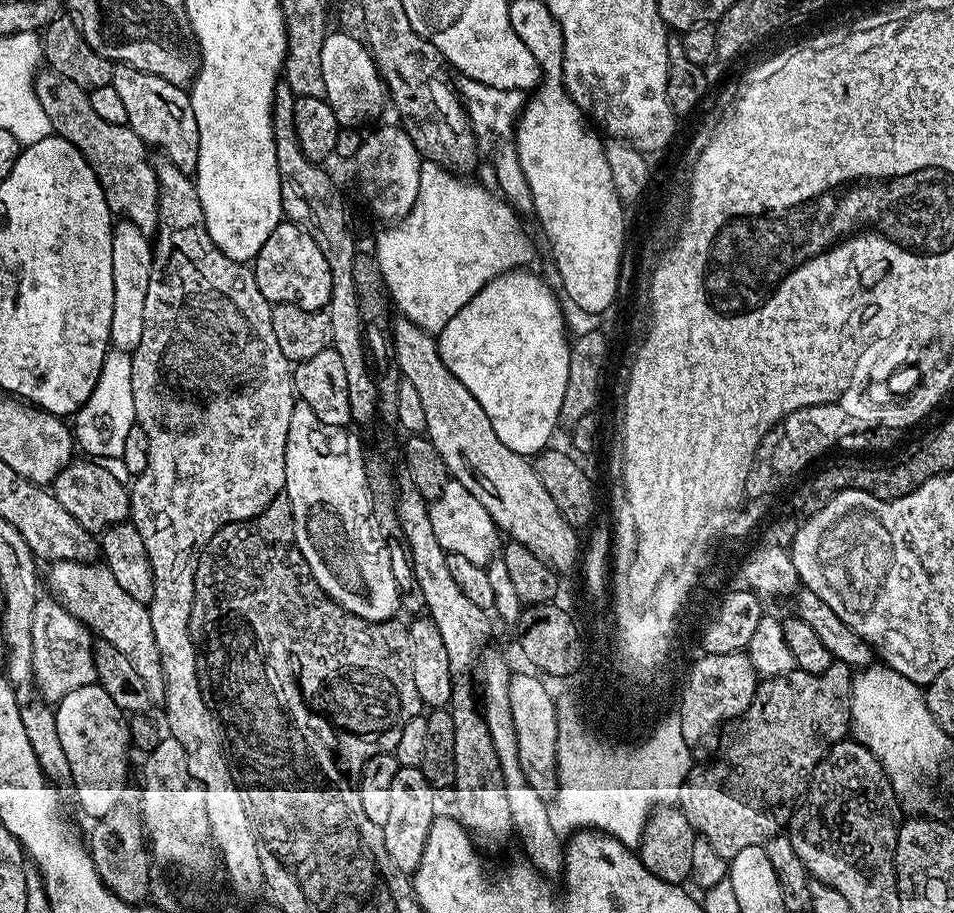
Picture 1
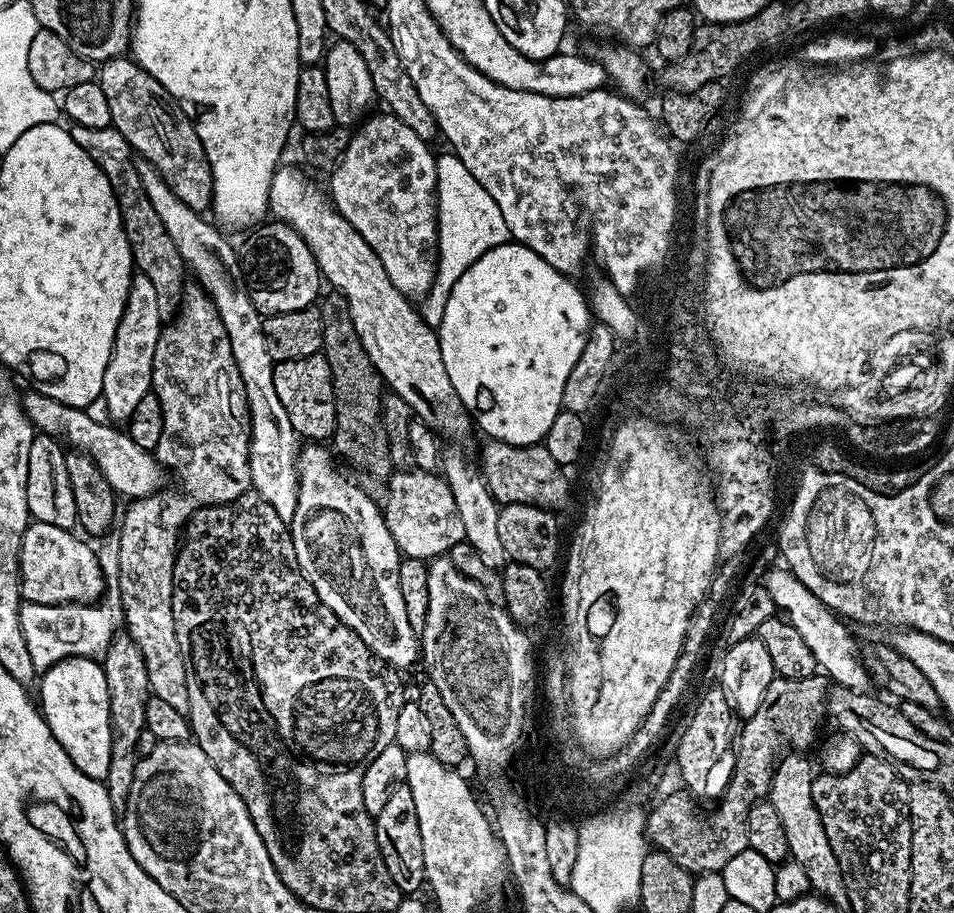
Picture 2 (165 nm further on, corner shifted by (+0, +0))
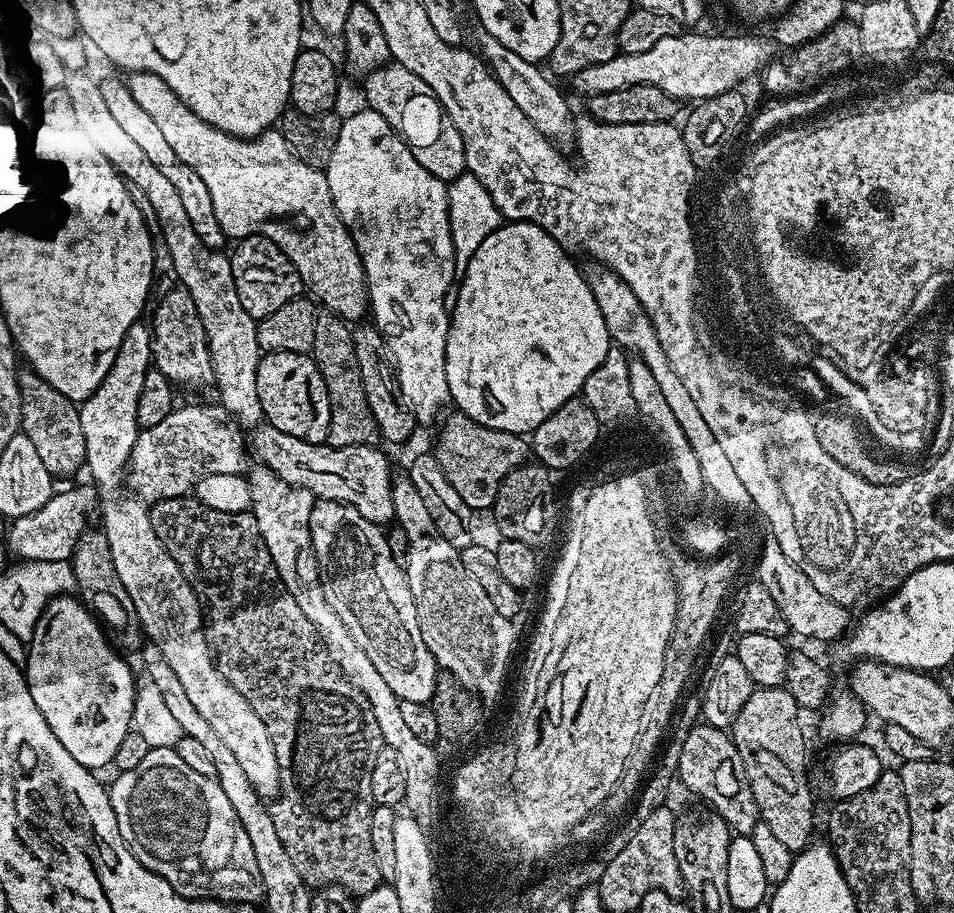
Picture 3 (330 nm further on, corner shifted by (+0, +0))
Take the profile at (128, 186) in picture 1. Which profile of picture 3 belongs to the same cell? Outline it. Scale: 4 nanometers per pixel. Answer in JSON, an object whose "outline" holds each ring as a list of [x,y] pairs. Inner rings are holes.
{"outline":[[[166,254],[159,257],[158,276],[158,295],[154,300],[156,313],[150,319],[152,363],[159,372],[166,374],[173,385],[180,387],[181,384],[184,388],[204,388],[207,384],[211,385],[216,374],[212,369],[206,326],[202,326],[202,318],[198,318],[198,306],[194,306],[190,290],[186,290],[186,286],[177,281],[172,259]]]}

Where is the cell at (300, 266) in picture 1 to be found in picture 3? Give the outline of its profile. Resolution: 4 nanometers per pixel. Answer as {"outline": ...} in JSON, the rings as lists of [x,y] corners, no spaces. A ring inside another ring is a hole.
{"outline":[[[246,236],[235,245],[236,253],[231,253],[234,286],[242,302],[242,310],[259,322],[274,314],[286,302],[297,299],[302,292],[302,281],[294,262],[282,254],[282,250],[265,236]]]}

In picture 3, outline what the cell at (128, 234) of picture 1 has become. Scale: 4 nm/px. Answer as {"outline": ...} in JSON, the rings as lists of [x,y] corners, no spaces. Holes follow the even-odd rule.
{"outline":[[[140,322],[128,331],[128,339],[116,353],[104,383],[90,399],[83,401],[80,408],[86,442],[86,472],[92,475],[91,483],[99,489],[99,497],[103,500],[102,531],[110,542],[110,555],[114,558],[114,570],[118,570],[118,579],[122,586],[126,586],[130,602],[134,602],[141,633],[154,646],[158,646],[158,650],[162,650],[167,664],[181,680],[190,703],[196,707],[198,714],[202,714],[202,718],[206,718],[206,722],[210,722],[211,728],[238,757],[238,763],[246,778],[250,778],[254,790],[261,798],[275,798],[280,795],[278,758],[262,718],[254,714],[250,702],[246,702],[246,698],[242,698],[242,694],[238,694],[238,690],[234,690],[234,686],[230,686],[230,682],[226,682],[226,678],[222,678],[216,668],[216,657],[204,633],[204,613],[200,611],[200,599],[186,582],[178,562],[170,558],[166,546],[162,546],[158,534],[152,529],[149,505],[120,489],[125,487],[126,469],[134,446],[142,436],[138,422],[138,400],[151,367],[152,329],[147,323]]]}

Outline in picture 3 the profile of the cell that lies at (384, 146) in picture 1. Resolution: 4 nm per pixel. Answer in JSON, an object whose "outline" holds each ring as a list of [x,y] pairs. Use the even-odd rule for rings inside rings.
{"outline":[[[363,111],[341,119],[338,142],[334,146],[334,154],[330,154],[326,175],[332,205],[338,210],[362,258],[371,319],[388,344],[388,353],[392,355],[398,374],[398,386],[402,386],[402,394],[412,406],[417,425],[424,426],[436,419],[437,423],[445,411],[443,408],[449,407],[452,399],[446,382],[446,338],[450,293],[458,271],[454,238],[451,237],[448,184],[434,178],[434,174],[430,174],[430,170],[414,158],[407,142],[392,129],[386,118],[382,118],[382,114]]]}

